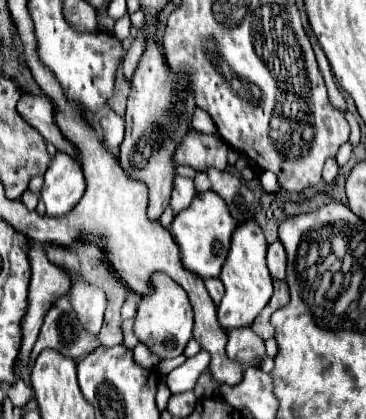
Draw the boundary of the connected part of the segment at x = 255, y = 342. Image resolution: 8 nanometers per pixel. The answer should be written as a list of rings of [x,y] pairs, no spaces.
[[[251,327],[231,329],[227,333],[227,355],[239,361],[243,367],[261,367],[265,357],[265,343],[259,335],[251,331]]]

